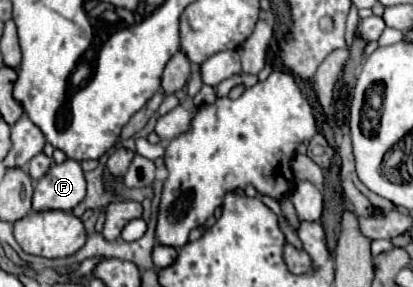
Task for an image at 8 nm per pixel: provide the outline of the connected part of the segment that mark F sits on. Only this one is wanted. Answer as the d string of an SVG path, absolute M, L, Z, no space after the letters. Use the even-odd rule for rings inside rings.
M77 160L53 164L37 182L33 194L33 210L65 210L71 212L85 198L85 176Z

